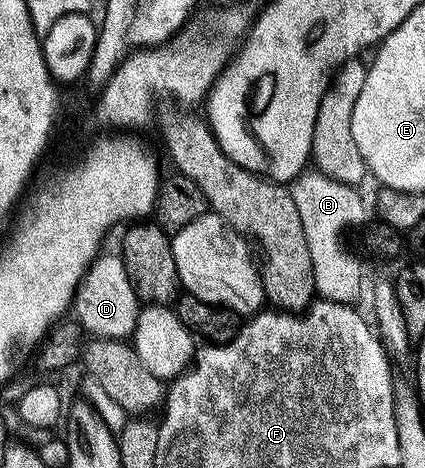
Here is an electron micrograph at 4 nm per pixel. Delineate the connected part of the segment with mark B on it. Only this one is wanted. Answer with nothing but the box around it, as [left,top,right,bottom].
[289,169,365,304]

